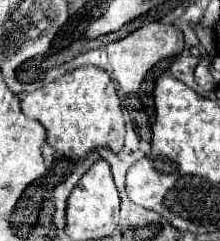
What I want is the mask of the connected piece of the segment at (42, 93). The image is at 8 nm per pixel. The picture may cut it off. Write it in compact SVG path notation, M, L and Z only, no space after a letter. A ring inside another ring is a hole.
M77 67L61 79L21 97L21 111L37 119L47 131L47 143L71 161L85 159L91 151L109 147L119 153L125 137L119 97L111 77L97 67Z

